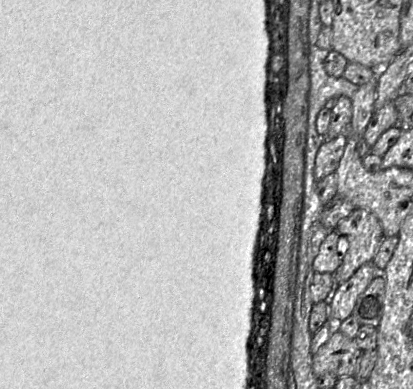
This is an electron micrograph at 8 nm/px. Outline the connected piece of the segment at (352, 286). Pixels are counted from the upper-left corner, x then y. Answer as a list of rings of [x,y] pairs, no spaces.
[[[372,263],[362,265],[342,284],[336,285],[328,302],[329,321],[335,326],[352,315],[358,297],[365,291],[378,271]]]

